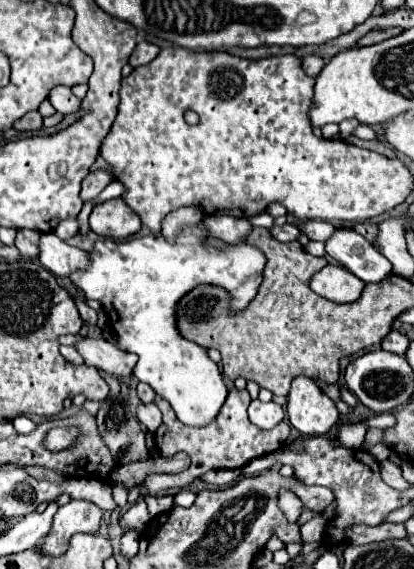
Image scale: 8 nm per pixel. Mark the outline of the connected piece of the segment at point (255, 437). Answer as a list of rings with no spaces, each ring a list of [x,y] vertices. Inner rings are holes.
[[[231,389],[227,395],[225,405],[221,407],[219,415],[205,427],[187,427],[183,425],[175,411],[171,409],[171,405],[157,397],[155,405],[161,409],[163,413],[163,425],[161,429],[155,433],[155,445],[161,451],[163,457],[173,457],[177,451],[185,451],[191,455],[191,467],[179,475],[149,475],[145,479],[145,485],[149,489],[149,495],[155,495],[161,489],[167,487],[185,487],[191,481],[195,481],[199,475],[211,471],[211,469],[239,469],[243,465],[247,465],[251,459],[263,457],[267,453],[277,451],[279,447],[283,447],[283,443],[289,437],[289,425],[287,423],[279,423],[275,425],[271,431],[259,429],[255,427],[249,419],[247,419],[247,403],[251,403],[251,397],[247,395],[247,389],[239,391],[239,389]]]

